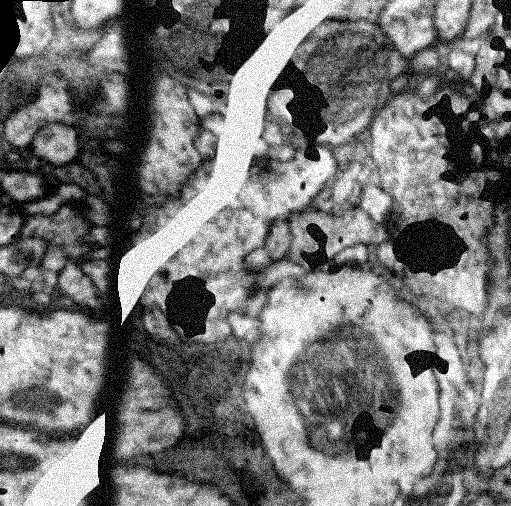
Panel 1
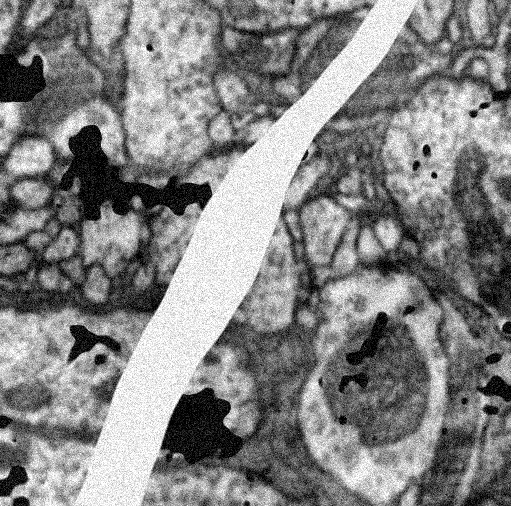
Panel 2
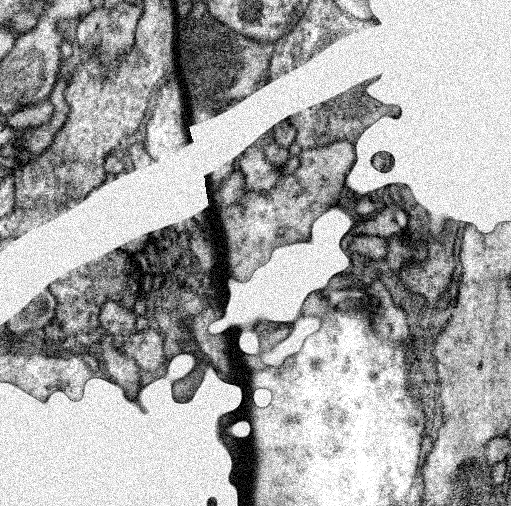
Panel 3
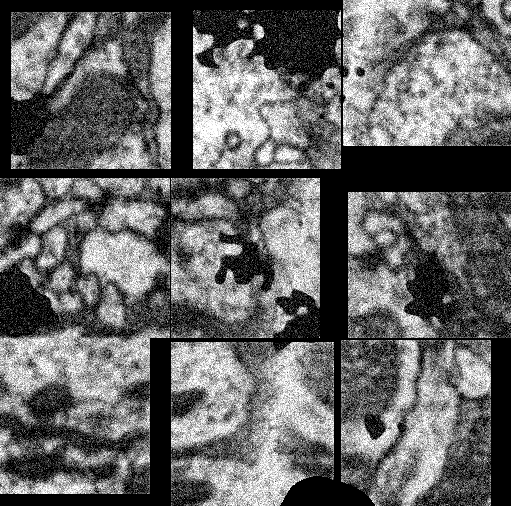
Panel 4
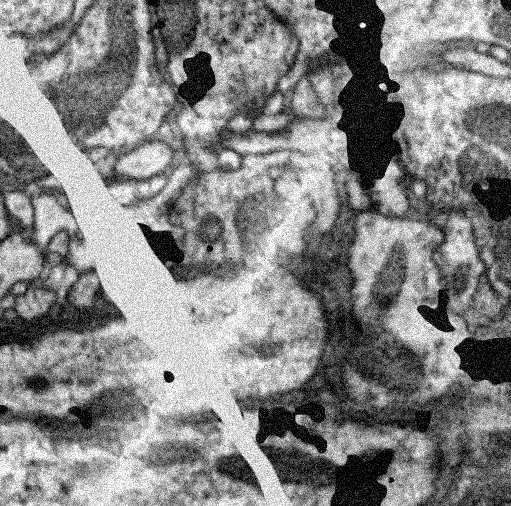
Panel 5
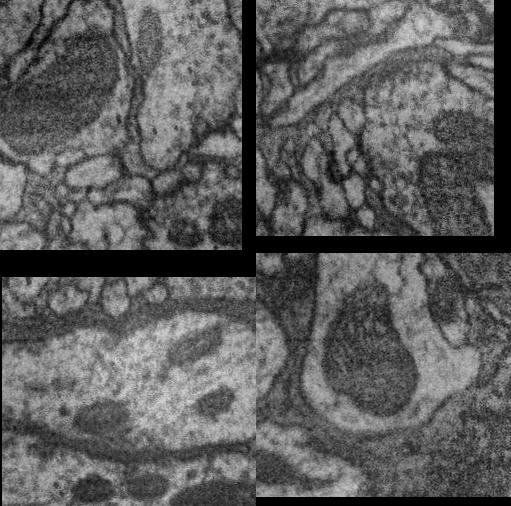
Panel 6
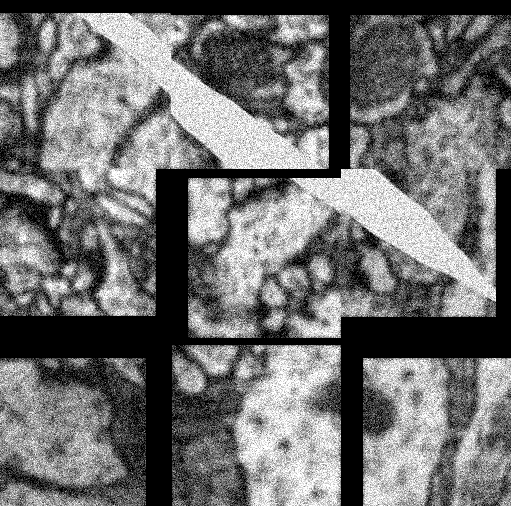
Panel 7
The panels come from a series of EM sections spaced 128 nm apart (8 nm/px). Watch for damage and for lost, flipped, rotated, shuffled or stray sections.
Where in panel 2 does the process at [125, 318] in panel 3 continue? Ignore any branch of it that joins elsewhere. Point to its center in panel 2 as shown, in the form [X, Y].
[72, 267]

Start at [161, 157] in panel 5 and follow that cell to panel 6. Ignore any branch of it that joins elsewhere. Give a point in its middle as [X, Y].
[99, 171]

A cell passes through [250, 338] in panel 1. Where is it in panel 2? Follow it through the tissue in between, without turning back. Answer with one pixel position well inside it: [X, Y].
[305, 317]

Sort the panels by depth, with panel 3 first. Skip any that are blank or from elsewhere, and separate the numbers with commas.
3, 7, 1, 2, 4, 6, 5

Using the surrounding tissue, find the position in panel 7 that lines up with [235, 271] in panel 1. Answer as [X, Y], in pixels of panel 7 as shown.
[260, 296]

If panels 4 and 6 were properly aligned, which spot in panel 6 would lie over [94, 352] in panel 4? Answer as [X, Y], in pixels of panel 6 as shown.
[120, 376]

